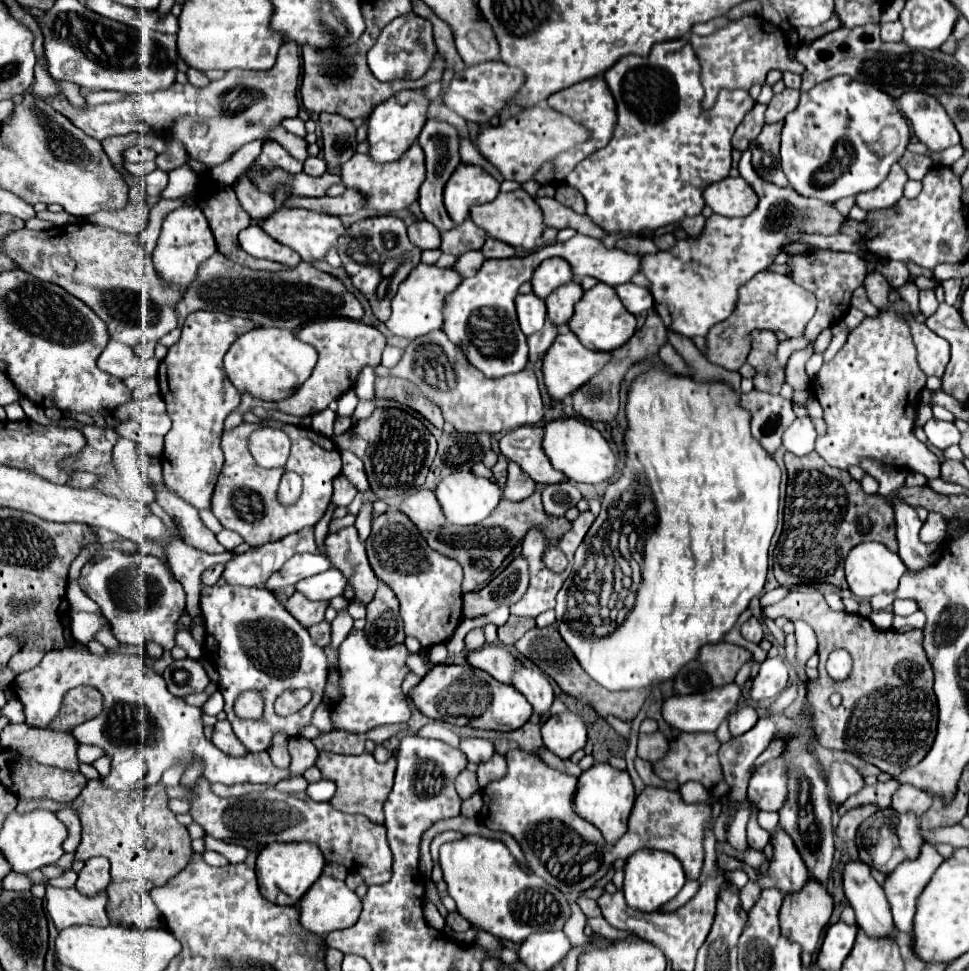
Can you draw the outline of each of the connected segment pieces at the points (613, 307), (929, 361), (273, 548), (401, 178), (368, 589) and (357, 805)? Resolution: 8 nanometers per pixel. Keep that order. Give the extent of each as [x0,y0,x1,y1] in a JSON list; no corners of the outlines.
[[569,282,635,352],[907,318,949,378],[223,528,317,586],[341,144,425,216],[325,526,379,604],[315,752,395,824]]

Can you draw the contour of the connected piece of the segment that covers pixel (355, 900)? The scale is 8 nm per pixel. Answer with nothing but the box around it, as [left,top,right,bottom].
[299,874,361,936]

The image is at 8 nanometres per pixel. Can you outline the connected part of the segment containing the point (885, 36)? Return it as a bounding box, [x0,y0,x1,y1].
[881,22,903,42]

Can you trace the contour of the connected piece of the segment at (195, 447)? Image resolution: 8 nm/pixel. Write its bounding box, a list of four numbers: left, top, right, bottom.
[157,310,255,510]

